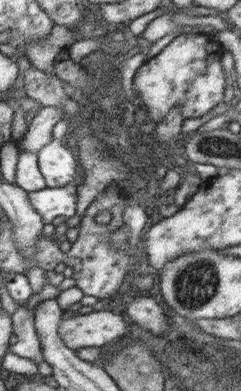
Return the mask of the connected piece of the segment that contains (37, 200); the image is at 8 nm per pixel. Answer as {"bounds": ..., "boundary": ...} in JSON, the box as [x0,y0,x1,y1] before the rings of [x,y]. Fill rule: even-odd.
{"bounds":[28,184,77,223],"boundary":[[[71,184],[62,188],[47,186],[42,190],[29,192],[28,198],[45,223],[51,223],[56,216],[70,218],[76,214],[77,187]]]}

